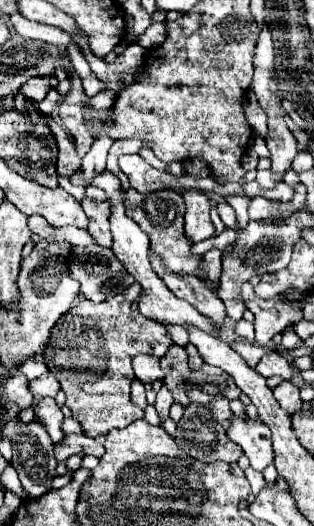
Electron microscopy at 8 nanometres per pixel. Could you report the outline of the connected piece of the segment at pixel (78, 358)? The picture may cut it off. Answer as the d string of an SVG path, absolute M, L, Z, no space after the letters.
M134 282L122 293L103 301L103 303L79 299L69 309L69 313L65 313L61 317L61 321L57 321L57 325L53 327L51 339L45 347L47 367L57 377L57 381L61 383L61 389L67 395L67 407L71 409L73 417L79 421L83 433L91 439L97 435L107 435L115 427L127 427L133 421L143 419L143 411L137 409L129 397L129 387L131 387L131 379L133 379L131 361L139 353L163 357L173 343L167 329L161 323L155 323L155 321L143 317L141 313L133 313L131 305L141 291L142 287L139 283Z

